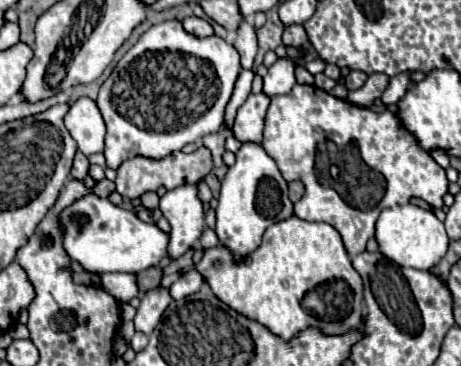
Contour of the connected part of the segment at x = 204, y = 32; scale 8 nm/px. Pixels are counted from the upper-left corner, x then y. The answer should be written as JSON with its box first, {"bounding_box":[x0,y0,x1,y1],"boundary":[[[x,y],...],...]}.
{"bounding_box":[182,17,214,37],"boundary":[[[186,17],[182,21],[182,25],[184,25],[186,33],[190,33],[194,37],[210,37],[210,35],[214,35],[214,29],[210,27],[210,23],[204,21],[204,19],[198,19],[198,17]]]}

